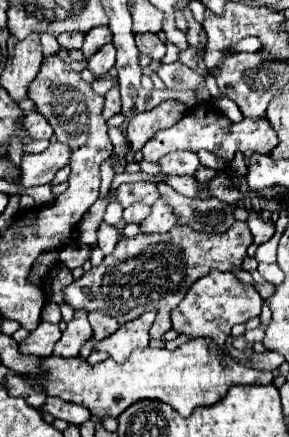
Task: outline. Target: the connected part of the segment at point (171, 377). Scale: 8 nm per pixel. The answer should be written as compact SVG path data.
M194 338L182 346L178 346L174 352L162 348L146 348L142 352L134 352L126 362L114 362L112 358L96 364L96 366L90 366L86 360L80 360L80 358L74 358L74 360L64 360L64 358L54 358L54 356L48 356L44 358L46 362L46 370L50 374L48 380L36 380L40 382L48 396L58 396L62 400L68 400L68 402L74 402L74 404L82 404L86 406L92 414L104 418L104 416L120 416L130 404L134 404L136 400L142 400L142 398L150 398L150 400L162 400L162 402L168 402L170 406L174 406L174 410L182 416L190 416L196 408L200 406L212 406L216 404L218 400L222 400L228 392L228 388L232 386L248 386L248 384L270 384L272 382L272 372L260 372L260 370L254 370L246 364L240 364L236 362L228 352L224 352L224 364L218 356L218 344L212 340L212 338Z

